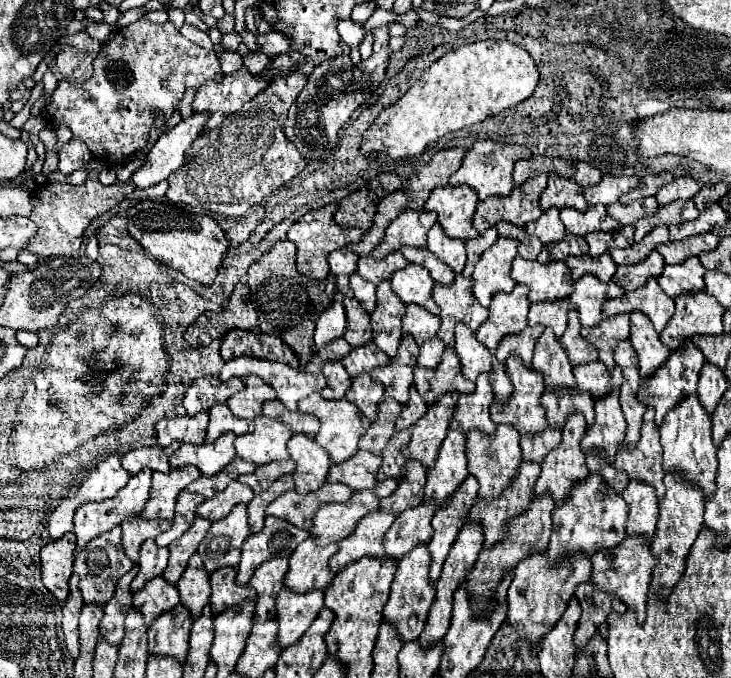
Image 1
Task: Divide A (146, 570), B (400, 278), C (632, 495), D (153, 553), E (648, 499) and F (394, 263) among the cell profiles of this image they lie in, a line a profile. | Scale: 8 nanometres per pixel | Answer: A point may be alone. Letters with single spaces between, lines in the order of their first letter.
A D
B
C E
F

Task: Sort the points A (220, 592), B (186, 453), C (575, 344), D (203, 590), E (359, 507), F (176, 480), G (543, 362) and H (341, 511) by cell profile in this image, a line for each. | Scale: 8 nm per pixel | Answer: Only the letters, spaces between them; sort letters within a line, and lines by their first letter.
A
B
C
D
E H
F
G

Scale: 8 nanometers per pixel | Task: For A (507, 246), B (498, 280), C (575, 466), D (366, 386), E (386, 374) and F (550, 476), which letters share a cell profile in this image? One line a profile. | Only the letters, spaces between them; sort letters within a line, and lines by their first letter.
A B
C F
D
E

